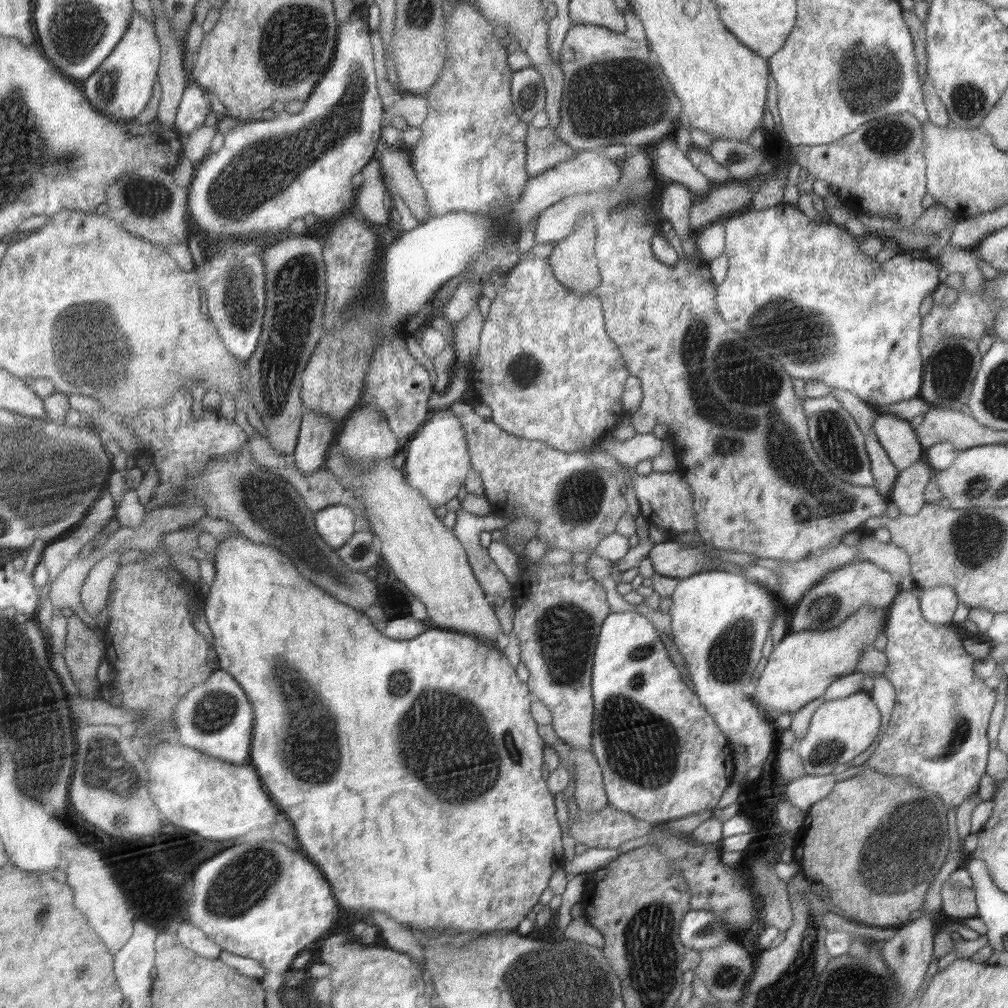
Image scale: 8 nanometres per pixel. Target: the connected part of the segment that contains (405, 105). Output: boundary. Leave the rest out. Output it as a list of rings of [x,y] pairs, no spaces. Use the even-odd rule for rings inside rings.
[[[406,94],[400,96],[393,108],[386,112],[385,126],[391,124],[391,118],[400,116],[404,118],[411,128],[421,127],[428,121],[430,115],[430,98],[426,95]]]

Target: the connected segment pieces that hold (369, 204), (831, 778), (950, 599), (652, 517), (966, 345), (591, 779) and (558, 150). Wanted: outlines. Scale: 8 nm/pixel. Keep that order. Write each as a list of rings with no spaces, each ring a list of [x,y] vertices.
[[[372,160],[362,173],[365,181],[359,188],[357,207],[372,224],[392,226],[391,208],[386,206],[386,196],[390,194],[390,190],[384,180],[386,170],[382,160]]]
[[[835,772],[827,775],[804,775],[788,782],[784,796],[795,807],[808,811],[815,802],[828,796],[836,783]]]
[[[948,585],[926,589],[919,600],[919,608],[926,621],[936,625],[954,623],[953,616],[959,598]]]
[[[630,468],[631,482],[636,489],[640,501],[641,514],[649,526],[662,527],[663,530],[676,532],[696,532],[696,516],[694,516],[694,503],[691,498],[689,483],[683,478],[682,470],[674,472],[656,472],[641,475]]]
[[[956,335],[940,339],[929,359],[925,361],[921,397],[933,407],[960,411],[964,404],[968,404],[972,380],[977,375],[982,359],[978,343],[971,338]]]
[[[572,750],[578,756],[578,768],[580,768],[580,780],[576,784],[575,797],[579,808],[600,811],[608,805],[606,789],[604,789],[604,777],[598,759],[593,750]]]
[[[534,125],[530,126],[530,136],[528,136],[528,171],[536,178],[544,174],[546,170],[578,158],[580,151],[572,145],[560,139],[556,130],[551,126],[543,129]]]

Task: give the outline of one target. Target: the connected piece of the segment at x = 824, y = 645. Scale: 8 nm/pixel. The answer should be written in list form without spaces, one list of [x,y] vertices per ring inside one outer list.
[[[864,606],[828,632],[812,630],[786,634],[773,648],[760,679],[750,689],[754,704],[764,704],[766,711],[774,715],[793,714],[812,700],[824,697],[831,682],[855,672],[864,647],[873,644],[879,632],[884,632],[887,612],[888,609],[874,610],[872,606]]]

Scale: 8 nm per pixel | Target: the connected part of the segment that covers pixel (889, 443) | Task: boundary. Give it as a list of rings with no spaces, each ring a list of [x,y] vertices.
[[[882,413],[875,421],[875,432],[892,465],[899,471],[924,457],[925,449],[910,422]]]

